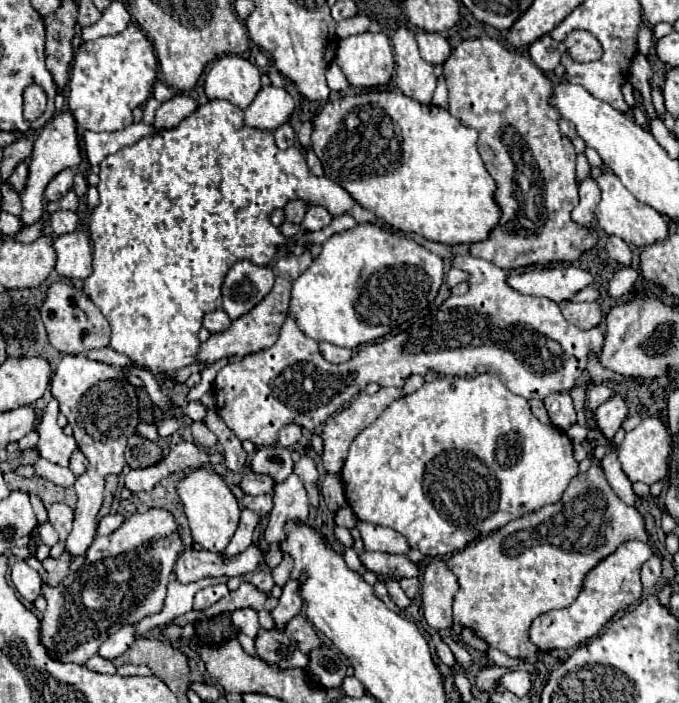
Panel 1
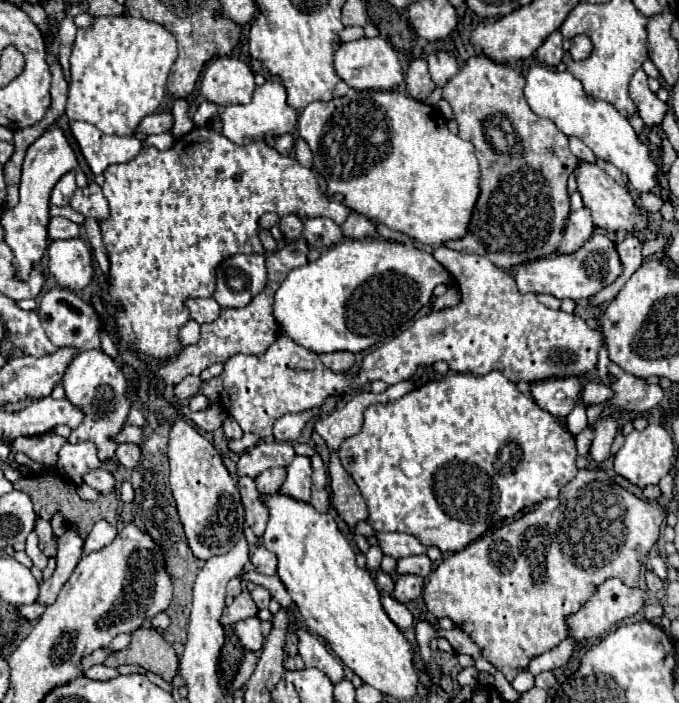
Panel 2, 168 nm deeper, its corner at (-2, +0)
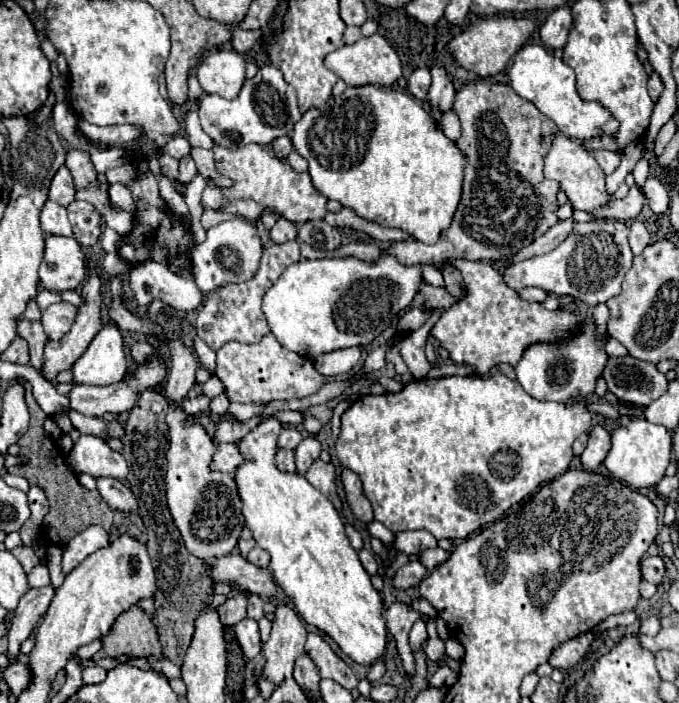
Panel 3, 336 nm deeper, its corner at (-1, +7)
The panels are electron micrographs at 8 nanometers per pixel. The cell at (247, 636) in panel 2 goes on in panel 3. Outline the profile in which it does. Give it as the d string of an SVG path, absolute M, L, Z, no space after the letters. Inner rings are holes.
M241 620L237 626L235 626L235 634L237 634L237 640L239 640L239 646L245 654L247 660L255 658L259 652L261 652L261 640L259 640L259 628L257 628L257 622L255 620Z

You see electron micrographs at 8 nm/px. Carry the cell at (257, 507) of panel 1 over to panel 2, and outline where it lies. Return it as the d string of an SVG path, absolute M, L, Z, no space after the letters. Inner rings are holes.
M240 477L238 489L242 497L242 505L246 509L246 525L250 525L260 539L264 535L264 529L268 525L268 507L260 495L260 491L254 485L252 477Z

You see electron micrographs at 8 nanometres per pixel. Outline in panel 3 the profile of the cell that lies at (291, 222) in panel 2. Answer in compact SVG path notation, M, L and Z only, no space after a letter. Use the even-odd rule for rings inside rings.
M279 218L277 224L271 228L269 236L271 236L271 240L273 240L275 244L285 244L285 242L289 242L289 240L295 240L297 228L295 228L293 222L289 222L289 220L285 220L285 218Z

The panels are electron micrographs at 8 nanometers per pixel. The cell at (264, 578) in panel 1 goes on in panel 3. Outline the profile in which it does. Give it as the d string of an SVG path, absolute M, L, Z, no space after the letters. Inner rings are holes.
M247 596L247 618L261 620L265 616L263 614L263 604L265 604L265 600L259 598L259 596Z

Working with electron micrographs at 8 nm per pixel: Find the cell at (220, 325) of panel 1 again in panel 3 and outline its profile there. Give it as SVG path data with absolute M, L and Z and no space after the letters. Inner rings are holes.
M145 260L129 270L127 284L137 304L149 304L153 298L163 300L179 312L191 312L201 304L201 290L191 278L181 278L167 264Z

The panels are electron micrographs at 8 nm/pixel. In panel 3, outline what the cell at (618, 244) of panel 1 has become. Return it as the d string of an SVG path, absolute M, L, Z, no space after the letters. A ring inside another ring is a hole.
M633 220L631 234L629 234L629 244L631 244L633 254L641 254L649 242L651 242L651 234L649 234L647 226L643 224L643 220Z

